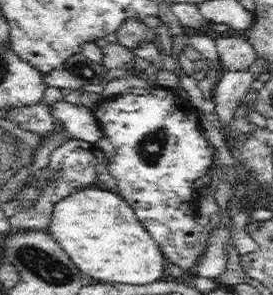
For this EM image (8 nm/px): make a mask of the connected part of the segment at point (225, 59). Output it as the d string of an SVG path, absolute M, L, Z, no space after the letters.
M220 37L215 39L218 61L224 71L243 71L253 67L257 59L254 47L245 37Z

